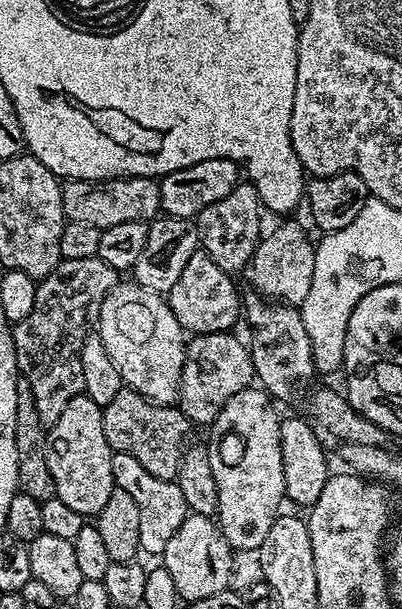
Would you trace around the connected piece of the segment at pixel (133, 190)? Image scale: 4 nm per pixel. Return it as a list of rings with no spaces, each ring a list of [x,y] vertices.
[[[124,176],[112,180],[66,180],[62,186],[62,205],[67,220],[88,222],[88,226],[107,228],[133,220],[153,221],[162,212],[159,181],[148,176]]]

